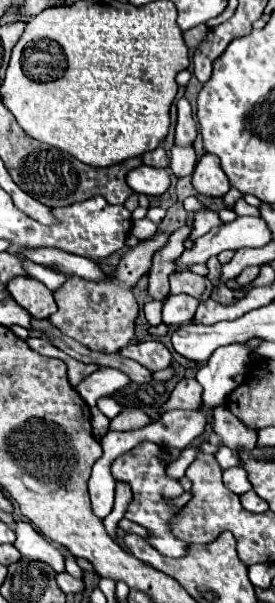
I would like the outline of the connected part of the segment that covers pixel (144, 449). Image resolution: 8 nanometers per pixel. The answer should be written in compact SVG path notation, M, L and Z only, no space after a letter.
M143 441L133 451L117 457L115 463L111 465L111 473L117 481L127 481L133 489L133 501L131 501L125 517L151 531L153 539L149 539L149 543L155 549L159 549L159 553L163 553L167 557L183 557L187 553L187 543L175 539L169 531L169 519L175 515L177 509L167 505L167 499L181 495L183 487L177 483L177 479L169 479L165 475L165 465L159 461L159 445Z

